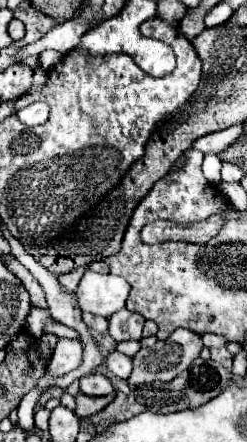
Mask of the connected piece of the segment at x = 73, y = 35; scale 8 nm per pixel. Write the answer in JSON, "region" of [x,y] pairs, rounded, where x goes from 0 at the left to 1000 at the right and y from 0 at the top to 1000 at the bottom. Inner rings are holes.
{"region":[[[296,38],[287,45],[267,48],[267,52],[235,57],[227,70],[202,70],[194,79],[178,79],[162,93],[146,93],[146,97],[130,97],[77,113],[65,122],[69,140],[89,140],[97,131],[121,124],[158,124],[178,111],[227,111],[243,120],[267,120],[368,63],[372,59],[356,59],[356,43]]]}

